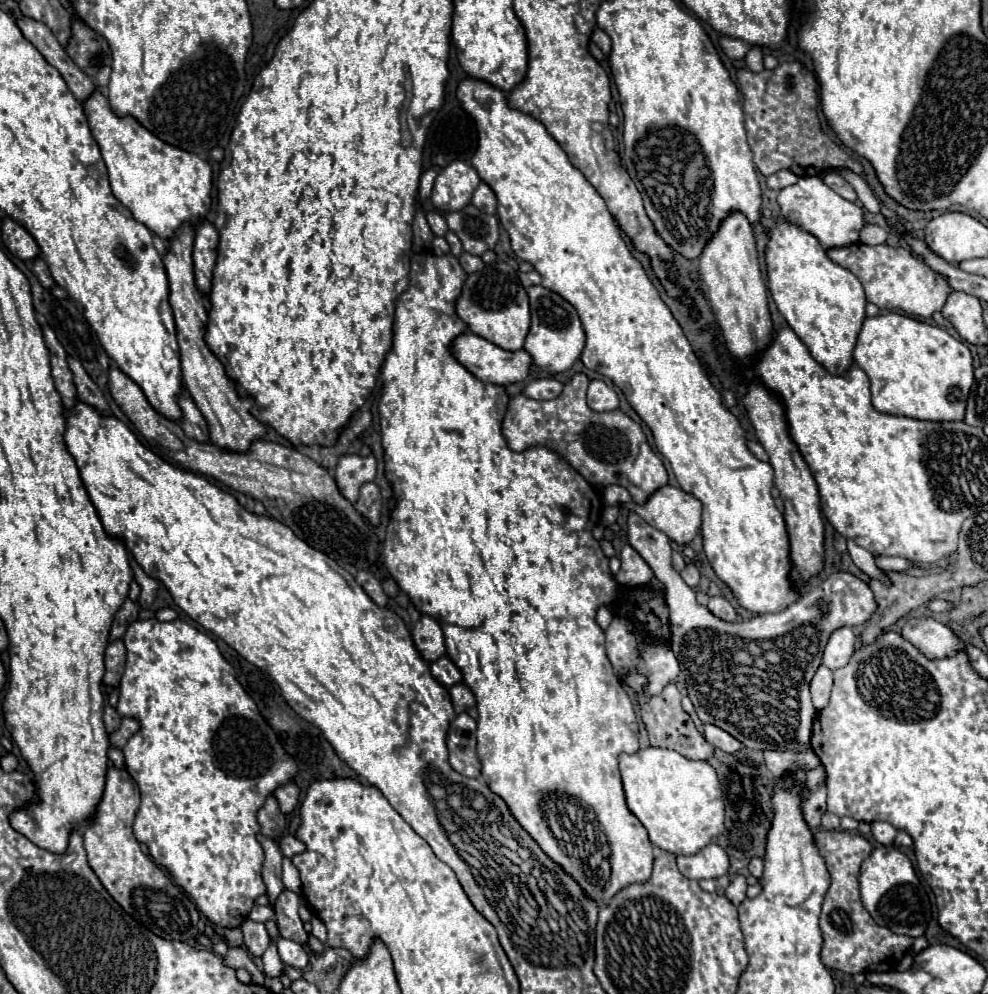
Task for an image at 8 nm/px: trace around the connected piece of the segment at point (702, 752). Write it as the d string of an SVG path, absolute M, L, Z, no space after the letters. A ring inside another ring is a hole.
M669 684L661 694L649 698L641 706L641 718L645 722L651 746L675 750L675 752L683 754L689 760L709 760L715 752L715 748L709 742L705 742L703 734L695 728L691 716L681 708L681 692L677 690L675 684Z

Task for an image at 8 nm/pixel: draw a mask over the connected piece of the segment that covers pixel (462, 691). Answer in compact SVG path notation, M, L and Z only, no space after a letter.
M465 684L451 686L449 688L449 694L451 694L451 700L453 700L453 706L455 706L455 712L457 714L461 714L467 708L473 708L475 706L475 696L473 696L473 692Z

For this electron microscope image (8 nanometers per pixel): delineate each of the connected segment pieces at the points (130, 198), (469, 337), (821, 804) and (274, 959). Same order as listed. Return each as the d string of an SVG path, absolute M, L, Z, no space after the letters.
M95 92L85 102L85 114L107 164L113 194L131 210L133 218L163 240L171 240L175 230L185 222L197 226L211 206L213 172L209 162L161 142L135 118L119 118L101 92Z
M463 332L459 334L453 342L451 342L451 354L455 356L455 360L459 364L463 364L475 378L479 378L481 382L489 382L489 384L497 384L497 386L507 386L513 382L521 382L527 374L529 374L529 366L531 366L531 356L525 350L519 352L507 352L495 344L491 344L489 340L473 334L473 332Z
M821 782L819 788L813 790L813 792L809 792L807 800L801 804L803 818L805 818L807 826L809 826L813 832L819 828L821 816L823 816L825 810L827 810L827 808L825 808L825 796L827 796L825 790L827 790L827 786L825 786L825 782Z
M271 944L267 950L265 950L265 954L263 954L263 972L265 972L265 976L267 978L277 978L279 976L279 972L281 972L281 968L283 968L283 962L281 962L281 958L279 958L279 954L277 954L277 948L275 948L275 944Z

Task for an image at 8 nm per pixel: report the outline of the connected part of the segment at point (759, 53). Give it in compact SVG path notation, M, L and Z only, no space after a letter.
M751 46L747 56L745 56L747 68L753 72L761 72L763 70L763 50L759 46Z

